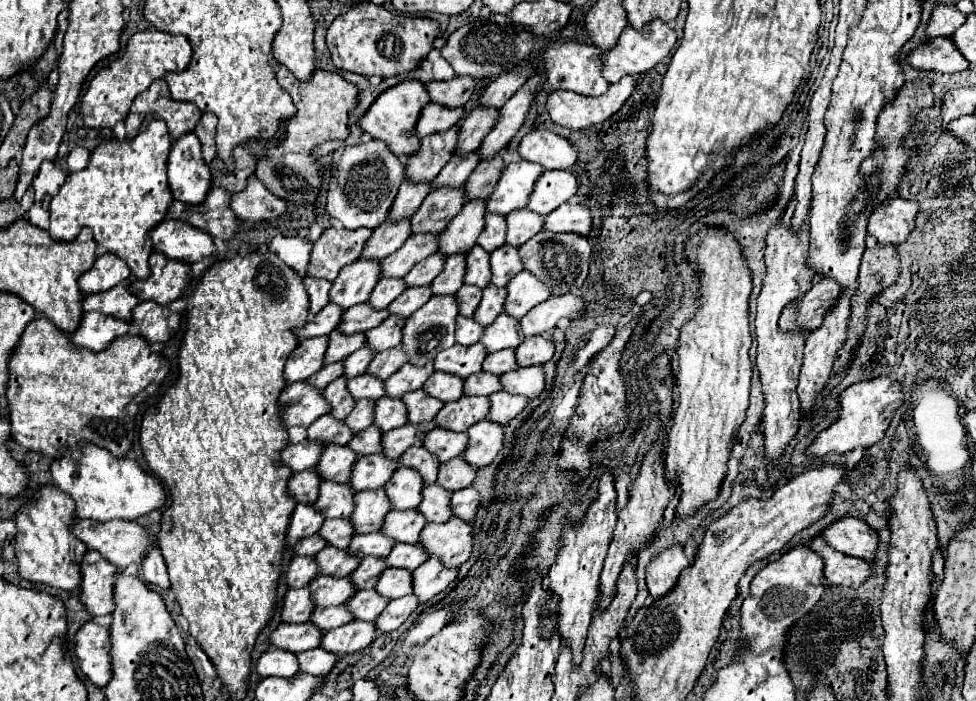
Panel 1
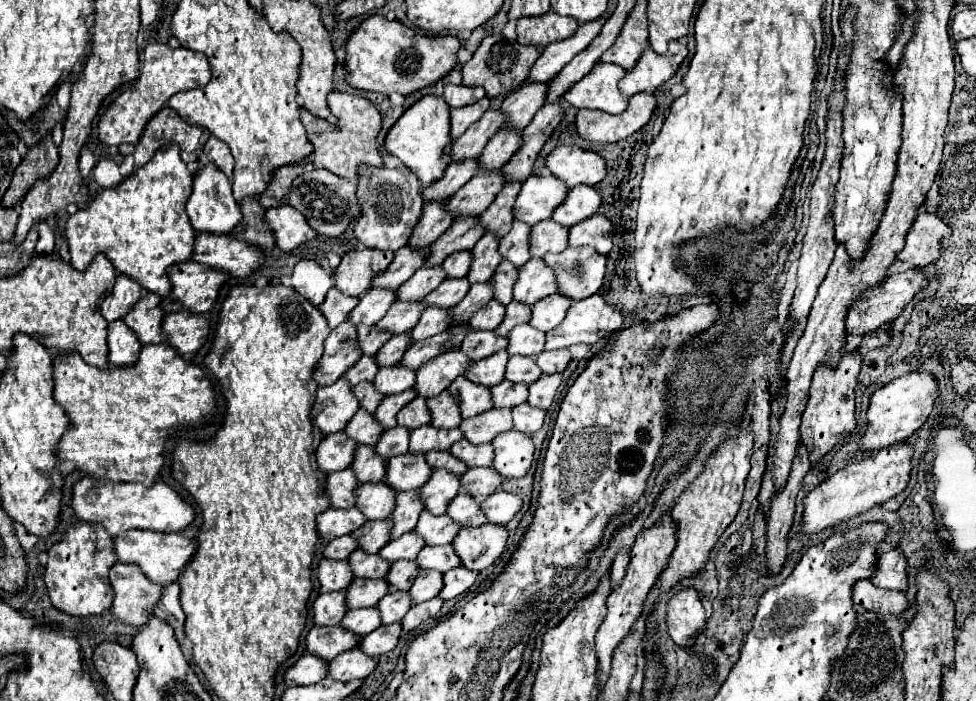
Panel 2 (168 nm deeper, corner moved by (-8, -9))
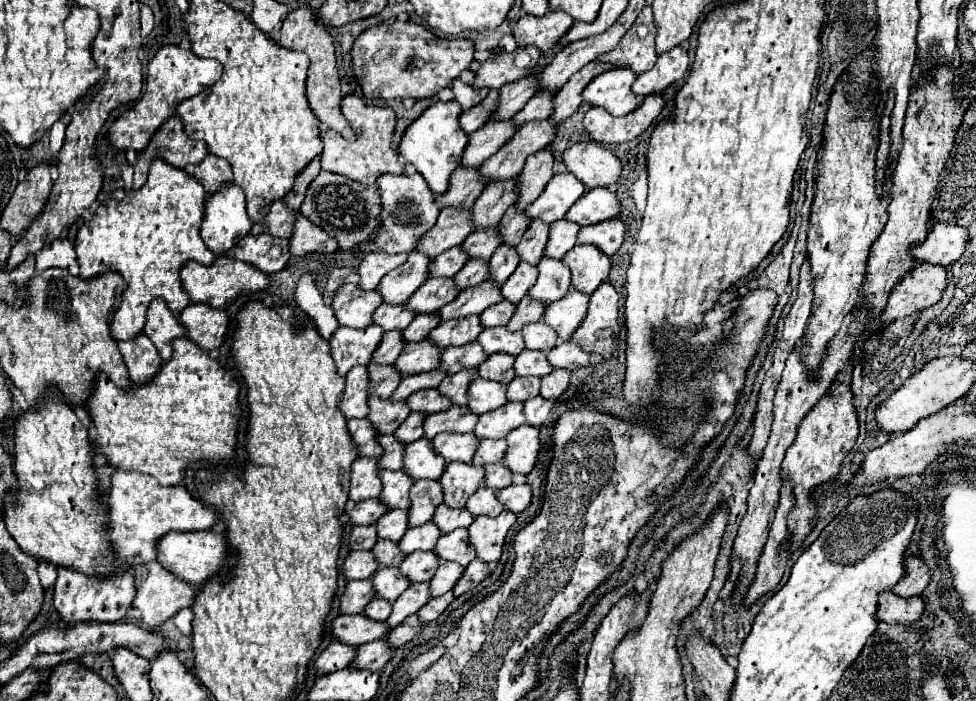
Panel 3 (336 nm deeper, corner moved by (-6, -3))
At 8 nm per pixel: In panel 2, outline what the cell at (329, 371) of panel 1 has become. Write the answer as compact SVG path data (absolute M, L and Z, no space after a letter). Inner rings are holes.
M361 356L361 360L357 360L341 378L347 380L351 386L359 384L359 382L367 382L367 380L373 380L375 374L377 374L377 364L375 364L375 358L373 356Z

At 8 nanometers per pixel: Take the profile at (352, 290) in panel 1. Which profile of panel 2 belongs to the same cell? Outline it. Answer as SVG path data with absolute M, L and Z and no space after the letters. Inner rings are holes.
M407 246L399 248L395 252L393 262L381 274L373 276L371 288L397 290L397 286L401 286L405 280L409 280L423 266L425 254L427 254L427 248L425 250L409 250Z

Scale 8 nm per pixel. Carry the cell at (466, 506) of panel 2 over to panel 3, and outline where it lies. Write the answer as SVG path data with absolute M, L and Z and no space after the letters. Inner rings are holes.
M479 488L479 492L475 492L475 496L471 496L471 500L467 500L467 510L473 516L479 514L487 514L487 516L499 516L505 506L497 500L497 494L493 488Z

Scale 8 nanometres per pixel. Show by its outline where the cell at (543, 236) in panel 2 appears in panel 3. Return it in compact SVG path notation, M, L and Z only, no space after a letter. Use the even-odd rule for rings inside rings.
M559 220L559 222L551 224L551 236L547 242L545 256L561 260L577 244L579 228L581 228L579 224L569 222L569 220Z

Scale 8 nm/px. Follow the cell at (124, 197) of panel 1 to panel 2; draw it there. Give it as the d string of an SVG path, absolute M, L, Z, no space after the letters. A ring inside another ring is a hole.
M173 142L169 148L159 148L145 166L137 168L119 186L103 188L83 210L67 218L65 238L71 266L85 270L93 256L103 252L117 272L121 272L101 304L101 314L107 322L119 320L125 316L125 310L131 310L141 298L141 286L159 296L167 296L171 290L171 282L165 274L167 266L191 258L195 230L185 214L189 186L193 186L193 174L179 156L179 144ZM137 282L141 282L141 286Z

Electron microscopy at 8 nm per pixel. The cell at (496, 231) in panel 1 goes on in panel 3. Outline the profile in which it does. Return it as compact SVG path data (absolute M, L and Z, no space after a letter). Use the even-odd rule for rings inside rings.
M535 218L531 222L531 228L527 228L527 232L523 234L523 240L517 246L521 260L529 264L539 264L547 246L547 238L549 238L549 224Z

